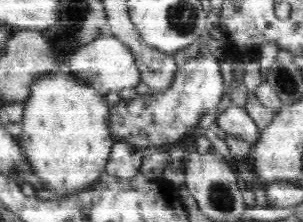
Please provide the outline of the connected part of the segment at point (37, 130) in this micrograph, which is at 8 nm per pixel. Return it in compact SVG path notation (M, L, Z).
M59 71L46 73L36 79L30 95L23 103L23 131L16 139L25 154L23 158L28 159L28 164L32 166L33 174L36 175L35 182L42 182L38 186L52 190L57 196L64 196L90 190L98 184L103 178L112 145L115 143L109 134L108 123L105 122L111 105L104 99L104 95L98 93L94 87L88 86L88 83L77 82L72 74Z

